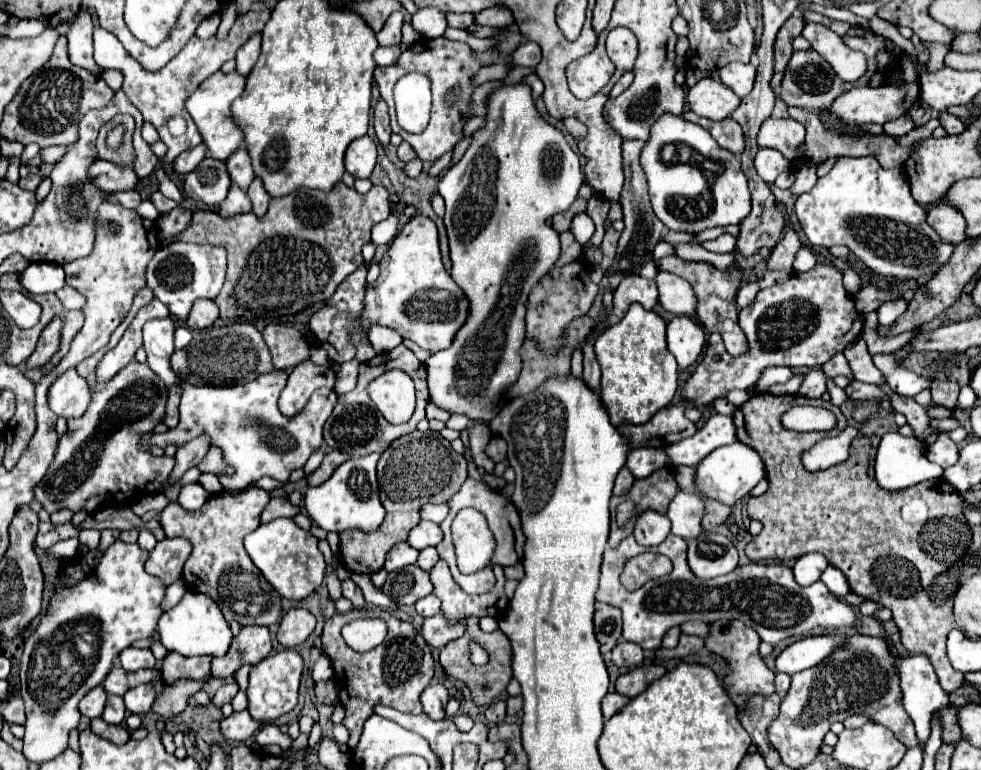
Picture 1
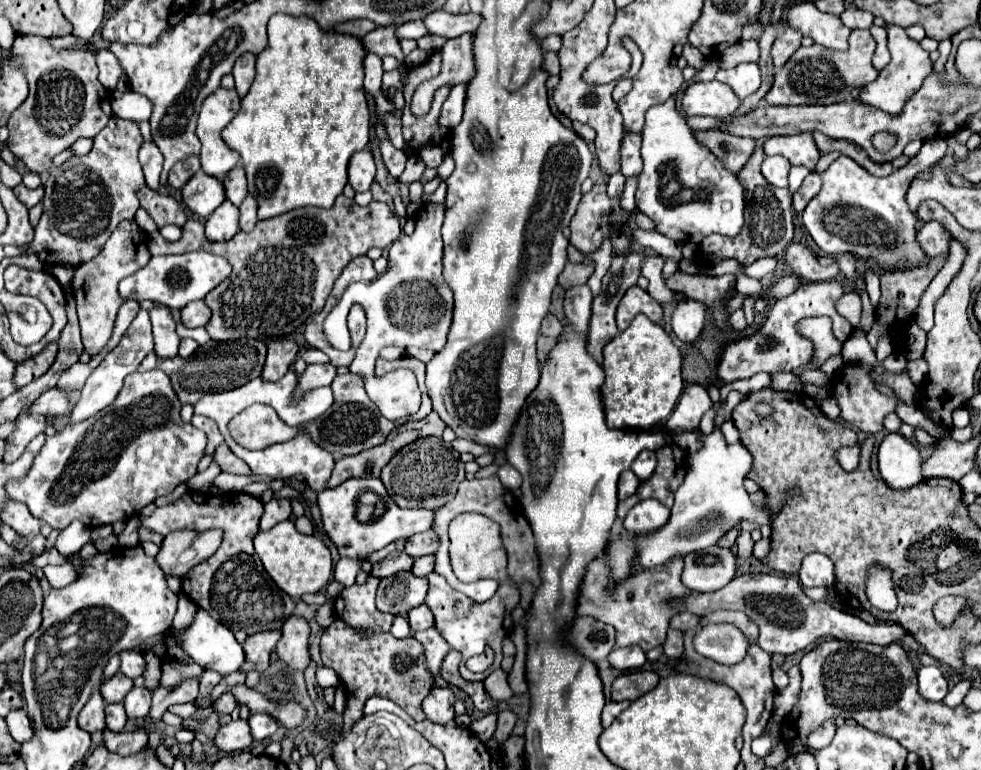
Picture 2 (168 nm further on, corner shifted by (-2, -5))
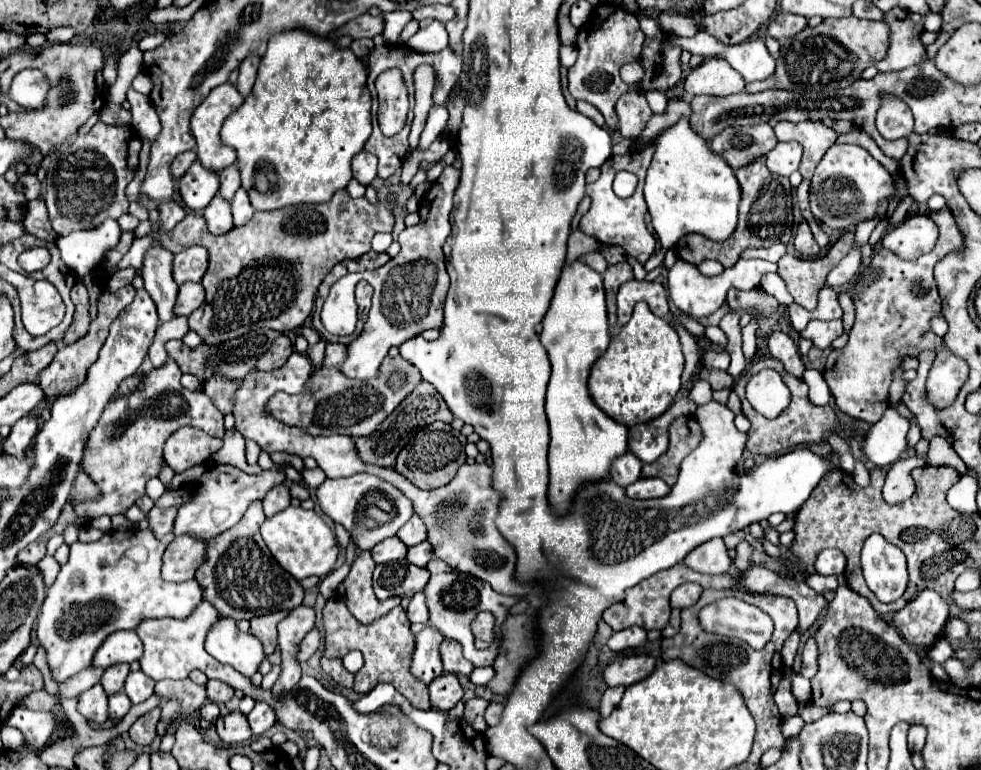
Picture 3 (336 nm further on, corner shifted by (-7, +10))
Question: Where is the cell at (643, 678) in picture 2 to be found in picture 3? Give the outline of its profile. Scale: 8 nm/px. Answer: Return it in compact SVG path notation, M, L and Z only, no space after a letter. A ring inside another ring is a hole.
M630 655L630 657L620 657L614 659L606 669L604 669L604 681L608 687L616 685L632 685L640 679L646 679L654 671L656 659L650 655Z

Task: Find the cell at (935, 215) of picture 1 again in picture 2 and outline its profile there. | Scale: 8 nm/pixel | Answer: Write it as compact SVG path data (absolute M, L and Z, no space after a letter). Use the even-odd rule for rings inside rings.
M937 220L925 222L919 230L919 244L923 244L923 250L927 252L929 258L947 254L949 252L949 238L953 238L953 234Z

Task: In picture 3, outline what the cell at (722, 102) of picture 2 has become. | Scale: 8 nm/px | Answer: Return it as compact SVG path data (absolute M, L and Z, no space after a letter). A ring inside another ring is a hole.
M712 57L706 59L702 65L690 71L690 75L684 79L684 91L688 95L734 95L744 89L744 79L738 71L730 67L726 59Z

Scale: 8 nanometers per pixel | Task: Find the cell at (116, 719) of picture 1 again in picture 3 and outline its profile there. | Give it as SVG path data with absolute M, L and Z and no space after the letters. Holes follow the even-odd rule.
M120 691L116 695L110 695L108 697L108 713L110 713L110 719L112 721L120 721L128 713L130 705L132 703L130 703L130 699L128 699L128 695L124 691Z

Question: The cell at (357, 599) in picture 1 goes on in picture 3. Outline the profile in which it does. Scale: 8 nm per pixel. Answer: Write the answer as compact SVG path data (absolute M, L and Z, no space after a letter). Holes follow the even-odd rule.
M362 551L354 561L348 577L338 587L338 599L342 599L348 611L362 623L374 621L388 613L388 609L400 605L400 599L378 601L372 591L372 569L376 567L370 551Z

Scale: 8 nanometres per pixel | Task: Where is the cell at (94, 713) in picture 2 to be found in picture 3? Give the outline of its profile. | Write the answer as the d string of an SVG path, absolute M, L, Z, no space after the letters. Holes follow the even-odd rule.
M94 685L78 697L78 711L94 723L104 723L108 719L108 697L102 685Z

